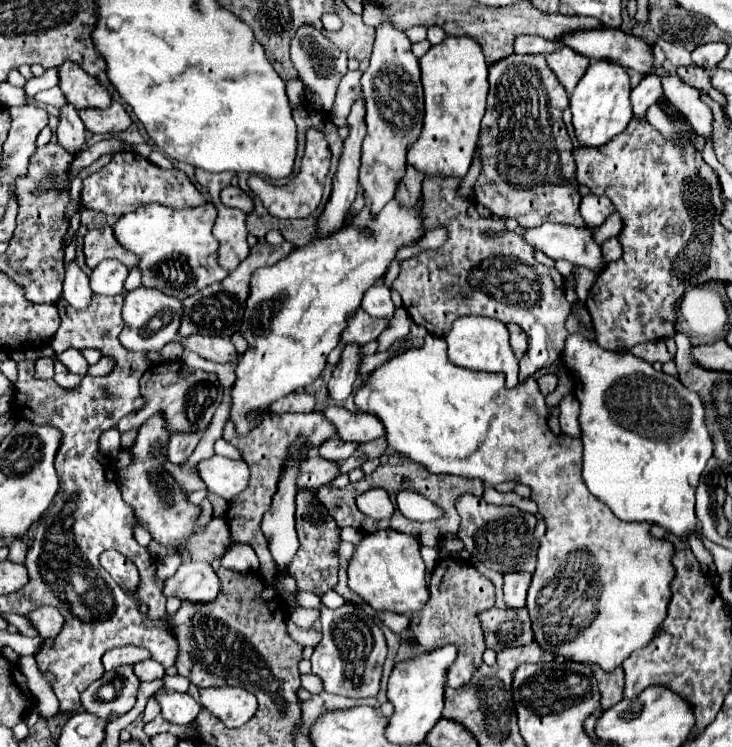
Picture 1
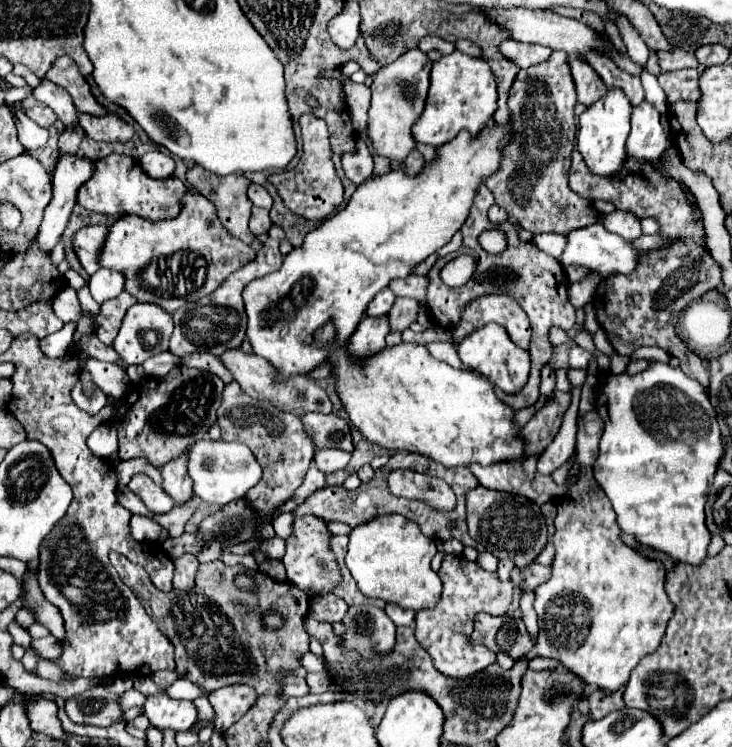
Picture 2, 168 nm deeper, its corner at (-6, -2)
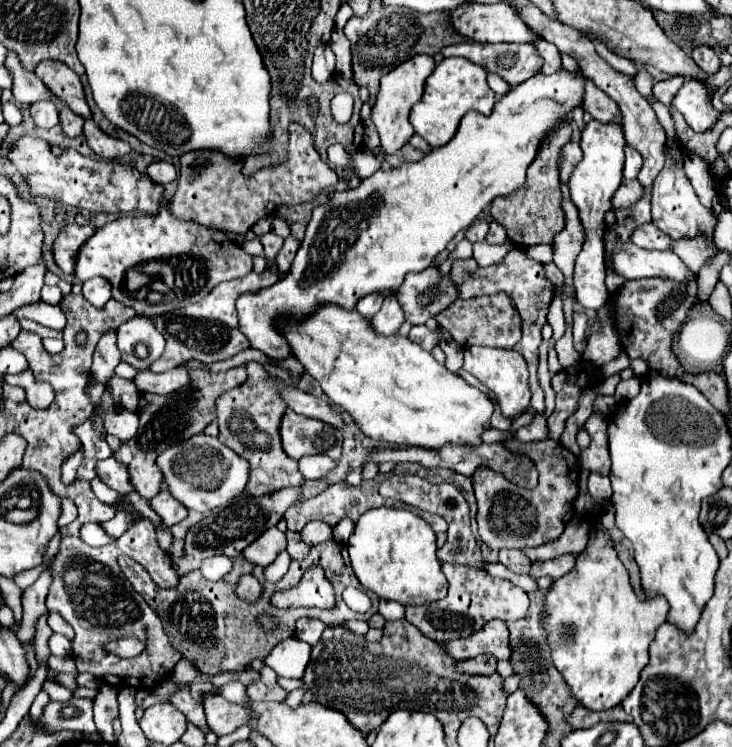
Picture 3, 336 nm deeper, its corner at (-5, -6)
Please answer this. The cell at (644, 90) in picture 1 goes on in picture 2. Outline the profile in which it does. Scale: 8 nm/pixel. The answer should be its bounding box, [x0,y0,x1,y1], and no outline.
[626,102,668,162]

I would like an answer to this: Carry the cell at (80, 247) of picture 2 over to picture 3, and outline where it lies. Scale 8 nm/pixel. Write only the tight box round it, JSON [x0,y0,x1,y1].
[53,224,95,274]

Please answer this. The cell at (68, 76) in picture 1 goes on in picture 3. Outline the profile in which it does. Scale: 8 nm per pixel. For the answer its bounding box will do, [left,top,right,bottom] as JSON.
[35,60,91,118]

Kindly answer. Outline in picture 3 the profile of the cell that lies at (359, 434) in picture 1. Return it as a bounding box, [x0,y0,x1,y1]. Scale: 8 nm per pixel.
[281,408,341,460]

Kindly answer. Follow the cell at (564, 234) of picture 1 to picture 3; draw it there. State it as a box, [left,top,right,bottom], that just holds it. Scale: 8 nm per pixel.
[611,240,697,282]

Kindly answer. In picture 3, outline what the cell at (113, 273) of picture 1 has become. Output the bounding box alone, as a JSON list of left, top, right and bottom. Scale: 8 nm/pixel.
[83,278,111,308]

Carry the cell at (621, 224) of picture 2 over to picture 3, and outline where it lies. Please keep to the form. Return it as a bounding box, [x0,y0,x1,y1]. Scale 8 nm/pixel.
[631,222,673,250]

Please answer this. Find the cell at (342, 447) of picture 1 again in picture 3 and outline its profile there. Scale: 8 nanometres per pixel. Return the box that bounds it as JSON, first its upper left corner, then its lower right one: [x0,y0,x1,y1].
[299,454,335,480]

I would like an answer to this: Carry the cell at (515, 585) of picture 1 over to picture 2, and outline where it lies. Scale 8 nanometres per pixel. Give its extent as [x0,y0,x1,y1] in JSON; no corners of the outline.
[526,564,552,590]

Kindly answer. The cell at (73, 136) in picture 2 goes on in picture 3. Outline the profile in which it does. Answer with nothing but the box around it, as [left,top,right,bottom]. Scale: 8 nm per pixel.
[61,106,83,138]

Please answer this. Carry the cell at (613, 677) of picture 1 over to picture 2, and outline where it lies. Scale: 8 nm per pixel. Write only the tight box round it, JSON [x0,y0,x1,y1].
[588,688,624,720]

